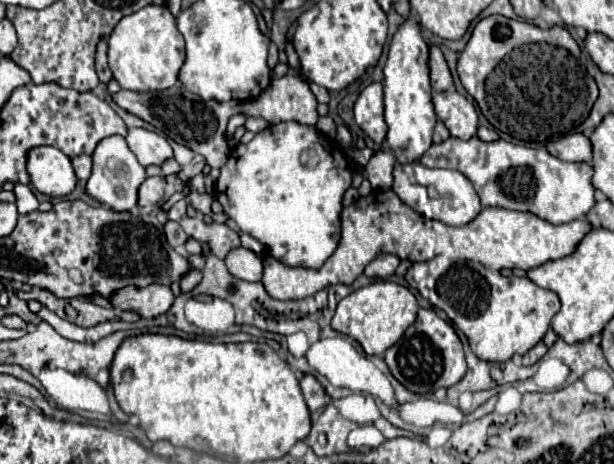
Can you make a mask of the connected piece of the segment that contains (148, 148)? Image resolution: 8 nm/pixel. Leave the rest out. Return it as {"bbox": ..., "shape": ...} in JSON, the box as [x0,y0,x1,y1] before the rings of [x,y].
{"bbox":[125,127,173,167],"shape":[[[135,127],[135,129],[129,129],[125,139],[127,139],[129,149],[137,155],[137,161],[143,167],[163,165],[163,161],[173,157],[173,151],[171,151],[171,145],[167,143],[167,139],[155,131]]]}

